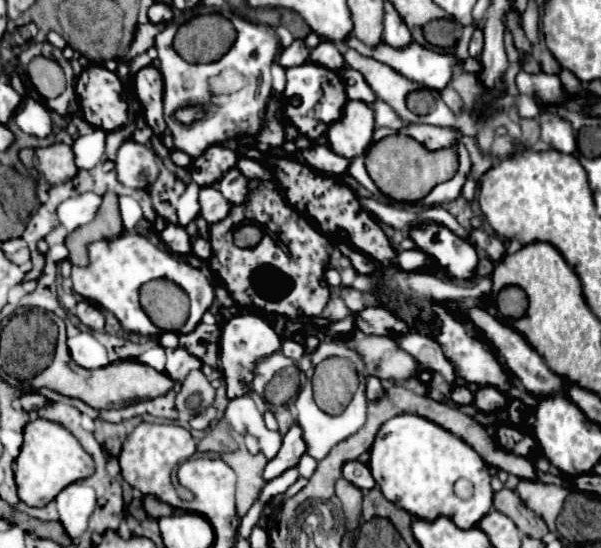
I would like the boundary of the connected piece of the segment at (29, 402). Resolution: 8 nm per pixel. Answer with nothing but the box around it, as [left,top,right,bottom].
[19,392,49,411]

